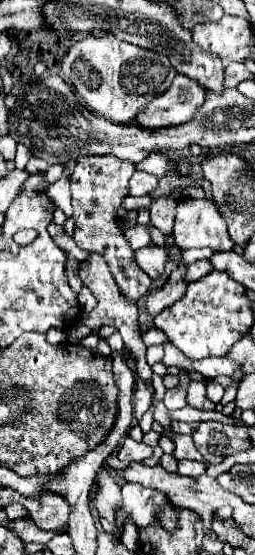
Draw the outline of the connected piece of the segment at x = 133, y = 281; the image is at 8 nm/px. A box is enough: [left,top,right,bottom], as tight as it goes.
[72,154,152,300]

